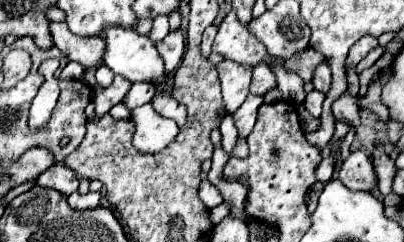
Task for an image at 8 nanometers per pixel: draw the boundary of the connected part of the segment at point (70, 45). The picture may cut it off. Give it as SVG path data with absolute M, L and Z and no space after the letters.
M51 22L49 32L53 38L53 44L69 58L85 68L95 66L103 60L105 42L99 36L73 36L65 22Z

